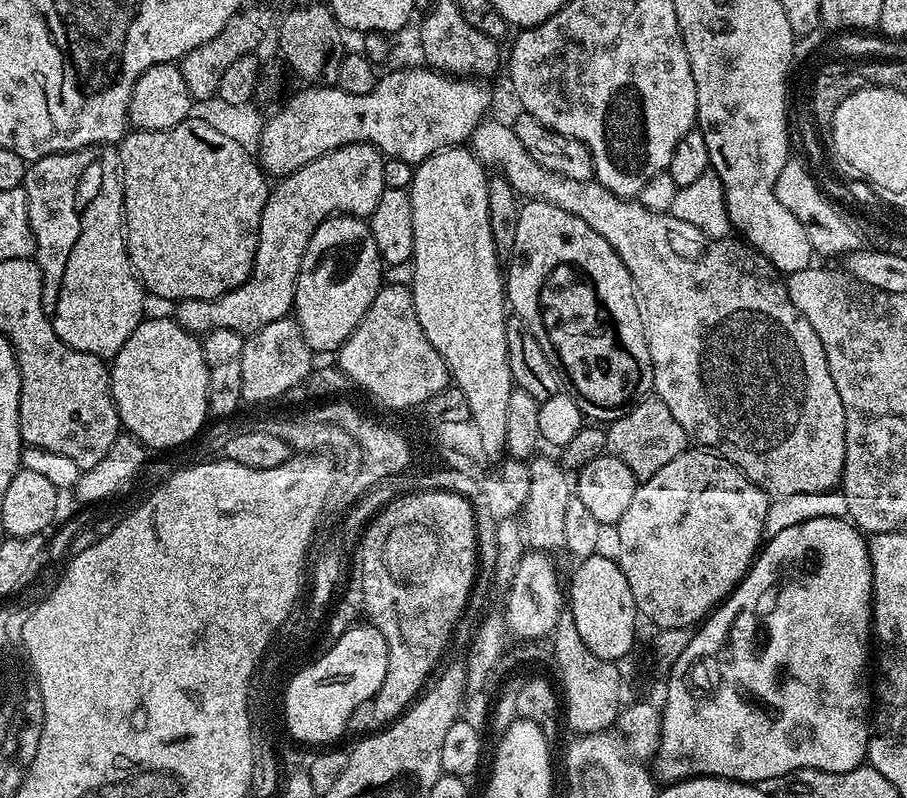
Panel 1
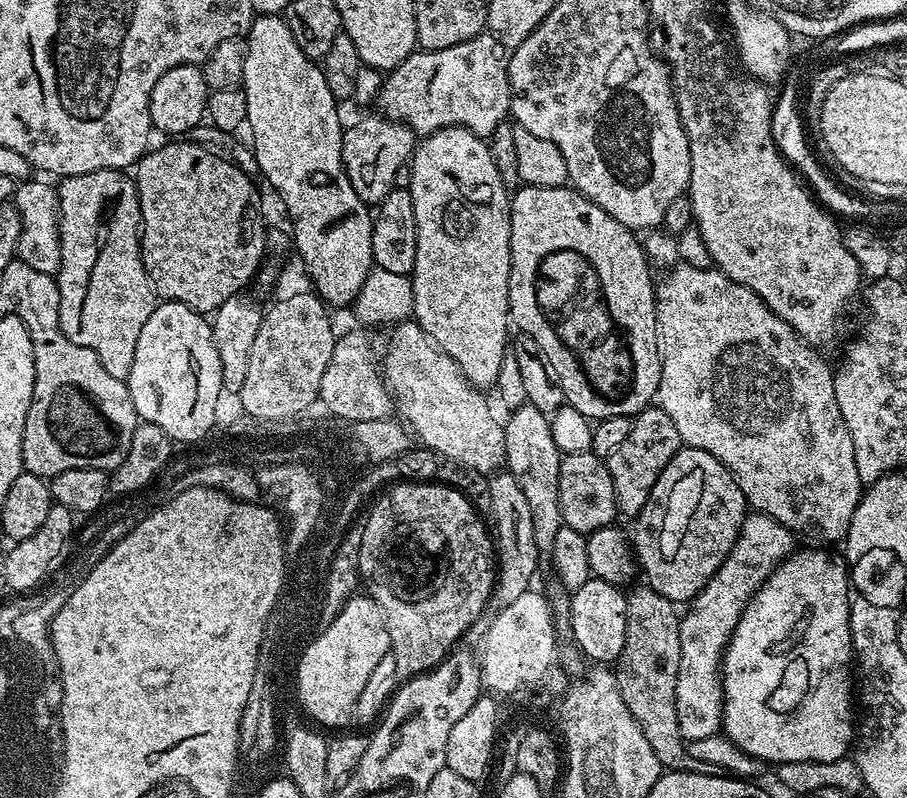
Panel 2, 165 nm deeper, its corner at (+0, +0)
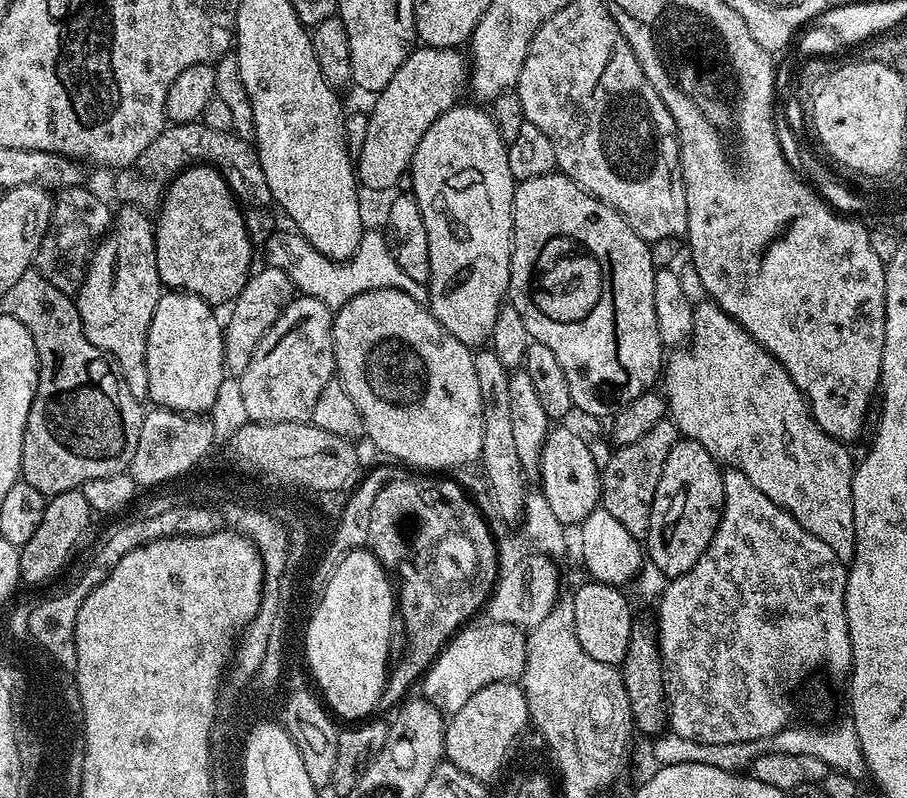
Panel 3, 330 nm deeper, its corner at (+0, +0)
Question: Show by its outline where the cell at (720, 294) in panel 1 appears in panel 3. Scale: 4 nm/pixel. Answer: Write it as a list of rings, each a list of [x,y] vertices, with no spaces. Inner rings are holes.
[[[700,302],[693,307],[690,343],[687,346],[677,347],[673,352],[676,353],[669,360],[667,357],[662,368],[662,384],[664,380],[662,392],[668,402],[668,416],[675,422],[681,437],[698,442],[698,446],[706,446],[706,450],[714,457],[716,463],[725,469],[746,474],[746,478],[750,478],[753,486],[762,490],[762,494],[766,494],[766,498],[770,498],[770,502],[777,504],[782,511],[790,513],[807,532],[814,534],[814,538],[822,538],[822,542],[826,542],[826,546],[830,546],[830,550],[834,550],[834,554],[845,566],[851,564],[856,549],[854,498],[852,497],[854,459],[852,460],[851,454],[848,453],[849,445],[847,443],[835,440],[826,430],[822,430],[818,426],[804,393],[793,382],[790,374],[781,366],[779,360],[769,354],[734,317],[723,312],[715,302]]]

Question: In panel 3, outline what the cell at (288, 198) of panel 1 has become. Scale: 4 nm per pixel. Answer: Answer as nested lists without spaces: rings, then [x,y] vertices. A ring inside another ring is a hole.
[[[417,47],[408,53],[408,60],[398,66],[394,78],[375,97],[368,112],[369,125],[360,155],[354,167],[361,185],[372,192],[392,188],[412,167],[414,150],[422,142],[422,134],[446,110],[457,103],[456,86],[466,80],[466,60],[455,48]]]

